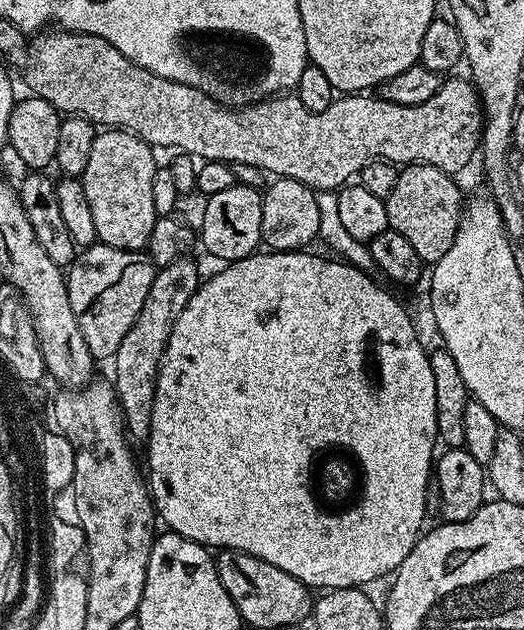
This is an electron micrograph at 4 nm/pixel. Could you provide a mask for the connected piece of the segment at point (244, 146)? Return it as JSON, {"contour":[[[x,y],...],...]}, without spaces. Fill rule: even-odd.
{"contour":[[[42,32],[34,45],[32,42],[27,57],[29,66],[25,69],[25,81],[36,96],[47,99],[47,103],[54,105],[62,115],[85,117],[97,127],[125,129],[143,138],[149,145],[177,149],[173,151],[180,151],[202,162],[253,165],[266,174],[274,173],[274,178],[290,177],[314,191],[337,191],[352,182],[369,161],[392,161],[398,167],[430,165],[447,174],[457,175],[479,153],[483,128],[481,97],[476,85],[469,79],[442,80],[439,91],[435,91],[427,103],[418,105],[396,105],[383,100],[380,95],[341,95],[331,103],[331,107],[327,107],[327,111],[316,113],[307,111],[296,95],[278,95],[267,97],[264,101],[254,101],[251,105],[230,107],[219,104],[214,97],[195,87],[187,87],[187,83],[157,77],[151,71],[131,63],[131,59],[115,51],[107,39],[86,33],[49,32]]]}

